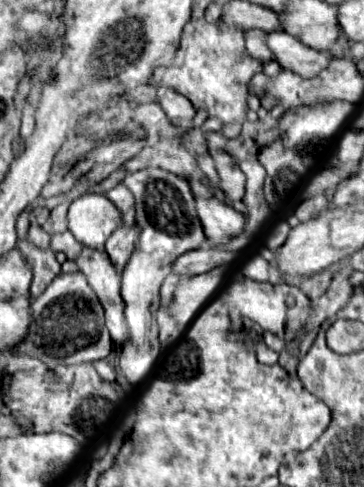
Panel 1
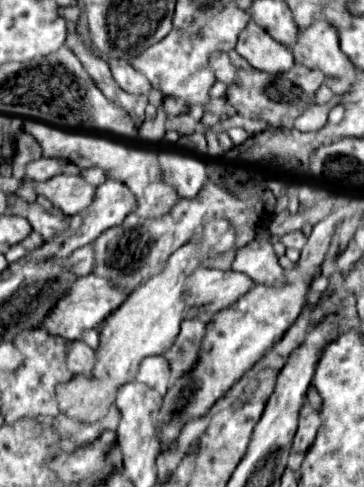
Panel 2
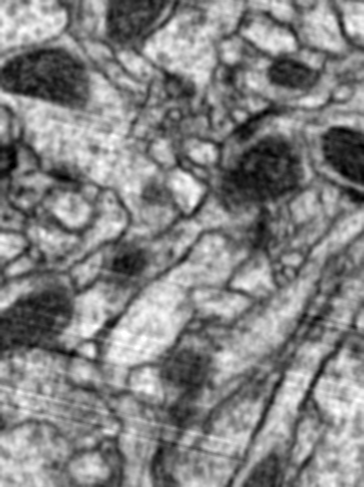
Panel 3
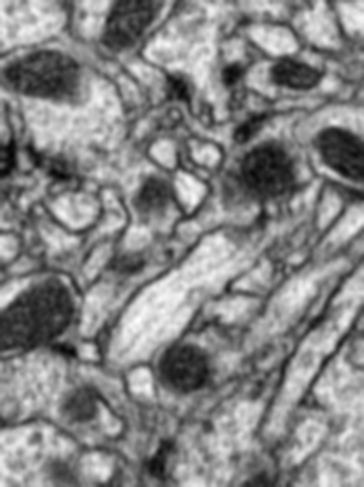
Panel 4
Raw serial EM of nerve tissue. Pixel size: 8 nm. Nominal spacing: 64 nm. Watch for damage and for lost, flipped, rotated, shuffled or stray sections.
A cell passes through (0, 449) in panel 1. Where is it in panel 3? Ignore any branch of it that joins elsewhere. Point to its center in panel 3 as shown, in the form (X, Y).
(10, 470)

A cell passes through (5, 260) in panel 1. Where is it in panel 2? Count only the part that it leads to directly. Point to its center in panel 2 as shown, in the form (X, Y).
(12, 229)

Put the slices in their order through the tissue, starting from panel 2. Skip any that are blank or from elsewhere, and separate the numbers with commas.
2, 3, 4, 1

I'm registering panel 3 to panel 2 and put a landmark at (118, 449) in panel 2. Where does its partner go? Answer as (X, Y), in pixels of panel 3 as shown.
(117, 457)

